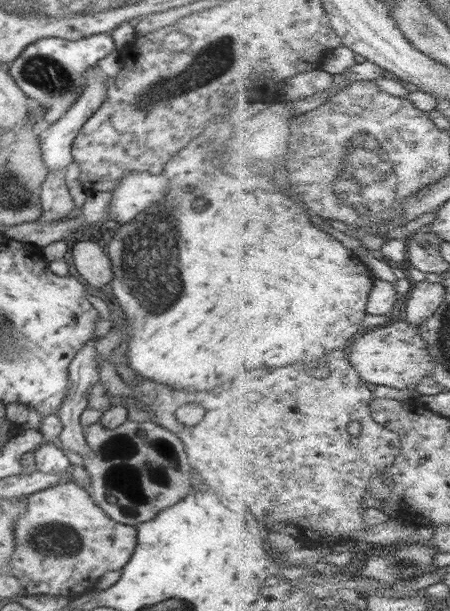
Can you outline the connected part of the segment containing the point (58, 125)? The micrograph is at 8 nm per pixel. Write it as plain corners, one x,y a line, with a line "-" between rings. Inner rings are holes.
95,65
86,71
87,86
84,91
76,98
76,101
68,108
68,111
58,121
51,123
50,126
39,135
39,148
42,154
44,165
47,167
48,174
66,168
72,162
72,142
75,140
81,127
93,116
93,112
99,108
99,104
105,100
106,80
109,79

